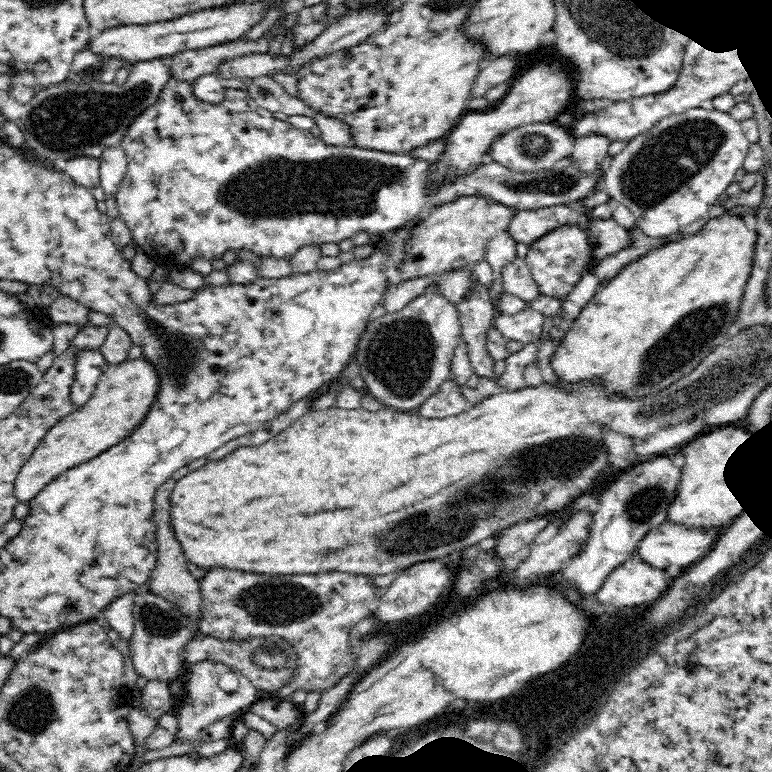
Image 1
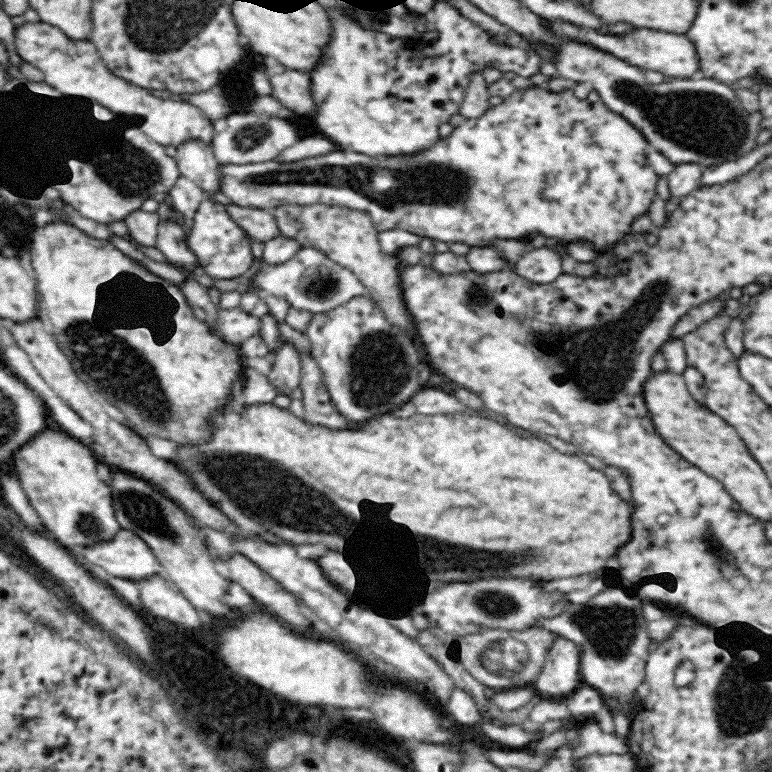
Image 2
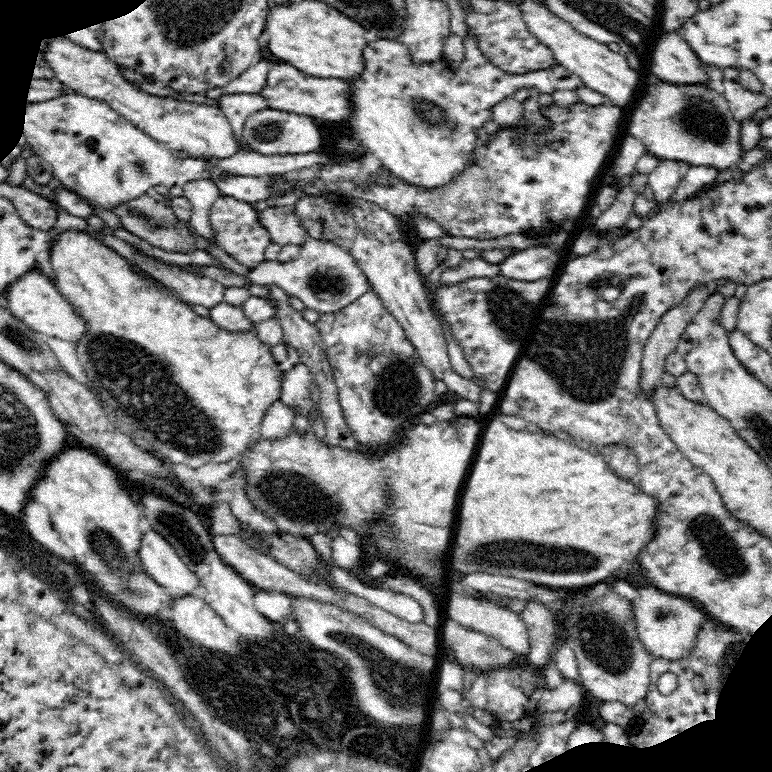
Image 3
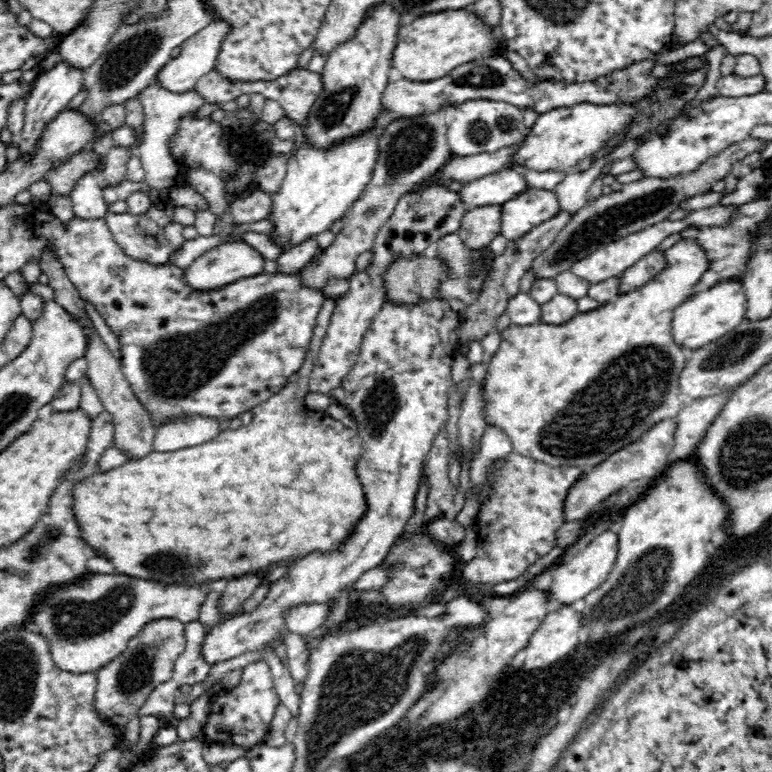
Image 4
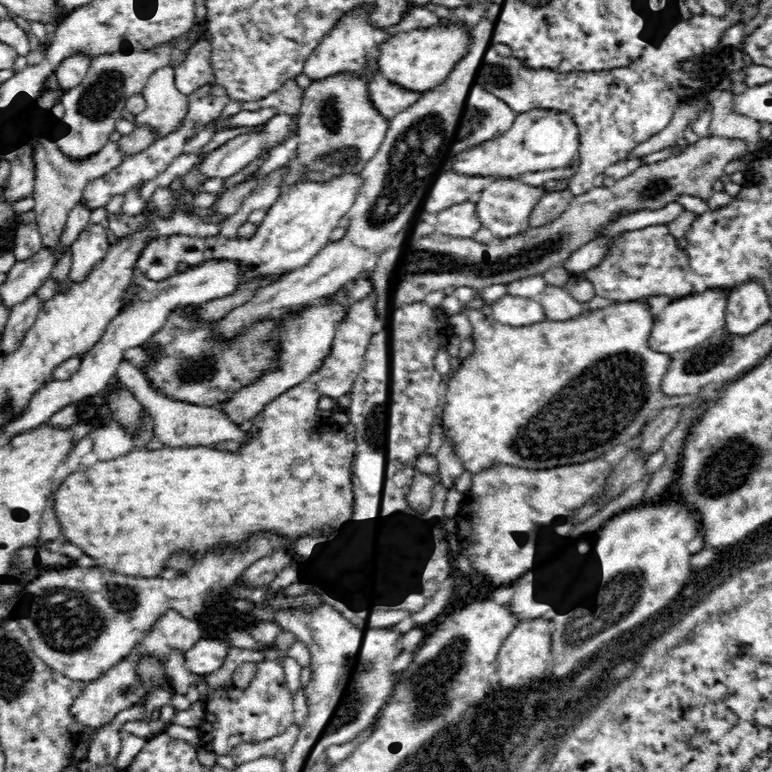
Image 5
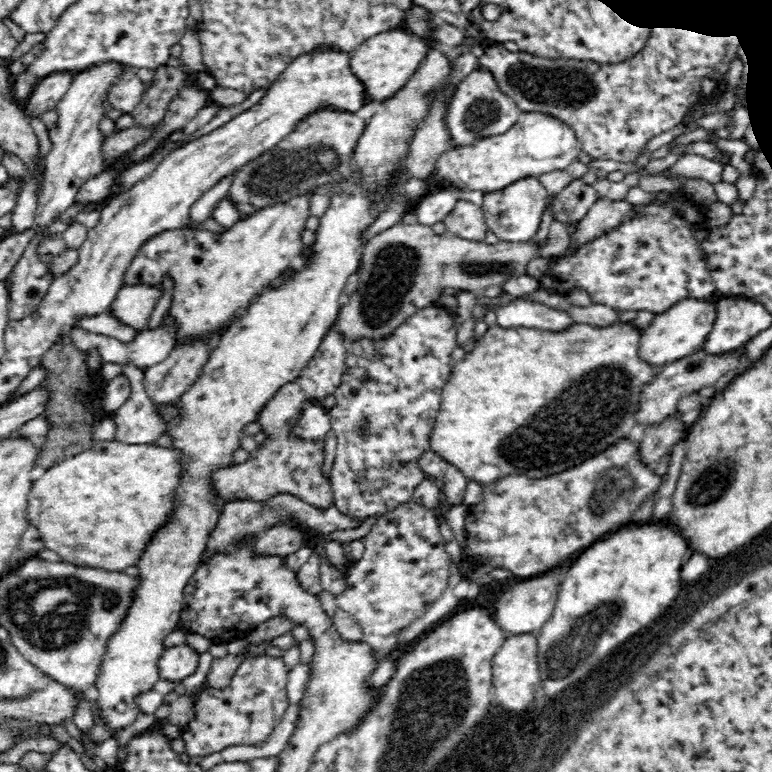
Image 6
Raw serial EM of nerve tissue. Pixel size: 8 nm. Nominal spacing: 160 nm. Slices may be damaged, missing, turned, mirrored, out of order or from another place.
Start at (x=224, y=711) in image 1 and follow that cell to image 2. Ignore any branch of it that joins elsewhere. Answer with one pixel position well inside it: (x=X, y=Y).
(x=559, y=677)

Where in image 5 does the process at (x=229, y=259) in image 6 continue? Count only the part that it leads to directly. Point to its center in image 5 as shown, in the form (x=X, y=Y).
(x=297, y=228)

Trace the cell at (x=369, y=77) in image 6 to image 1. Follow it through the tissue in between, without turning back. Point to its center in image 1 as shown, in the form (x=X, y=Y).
(x=519, y=11)

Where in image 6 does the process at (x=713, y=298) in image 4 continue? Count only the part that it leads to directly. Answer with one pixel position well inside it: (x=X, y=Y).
(x=684, y=328)

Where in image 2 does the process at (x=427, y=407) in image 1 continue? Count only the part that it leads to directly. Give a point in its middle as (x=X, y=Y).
(x=317, y=409)

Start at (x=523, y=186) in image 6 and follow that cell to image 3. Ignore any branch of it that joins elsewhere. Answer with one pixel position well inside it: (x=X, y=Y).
(x=235, y=227)

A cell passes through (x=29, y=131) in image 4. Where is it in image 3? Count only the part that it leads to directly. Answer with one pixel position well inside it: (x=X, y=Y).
(x=668, y=57)

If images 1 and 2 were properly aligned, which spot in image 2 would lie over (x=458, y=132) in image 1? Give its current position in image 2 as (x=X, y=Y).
(x=309, y=129)

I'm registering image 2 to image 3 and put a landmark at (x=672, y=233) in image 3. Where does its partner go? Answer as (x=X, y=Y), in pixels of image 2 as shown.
(x=686, y=237)

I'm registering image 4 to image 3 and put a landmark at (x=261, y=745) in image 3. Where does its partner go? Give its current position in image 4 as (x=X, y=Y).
(x=519, y=742)

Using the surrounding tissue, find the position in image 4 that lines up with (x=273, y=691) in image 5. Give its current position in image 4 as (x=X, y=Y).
(x=264, y=689)

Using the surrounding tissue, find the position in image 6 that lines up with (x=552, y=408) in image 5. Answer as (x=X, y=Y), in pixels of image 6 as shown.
(x=560, y=410)

